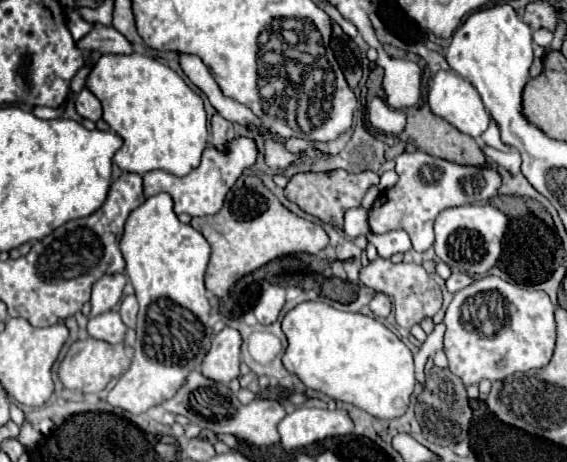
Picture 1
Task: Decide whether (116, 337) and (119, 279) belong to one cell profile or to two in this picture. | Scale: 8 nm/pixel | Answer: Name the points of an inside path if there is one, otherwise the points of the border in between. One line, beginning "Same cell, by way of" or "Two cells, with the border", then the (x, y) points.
Two cells, with the border (90, 315), (98, 316), (99, 314), (103, 314), (103, 312), (109, 312), (109, 310), (117, 308)

